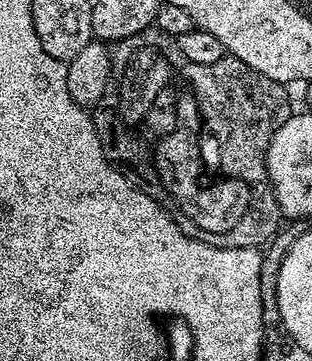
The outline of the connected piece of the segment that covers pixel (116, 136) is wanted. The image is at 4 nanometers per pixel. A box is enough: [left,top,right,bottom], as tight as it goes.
[93,28,293,250]

